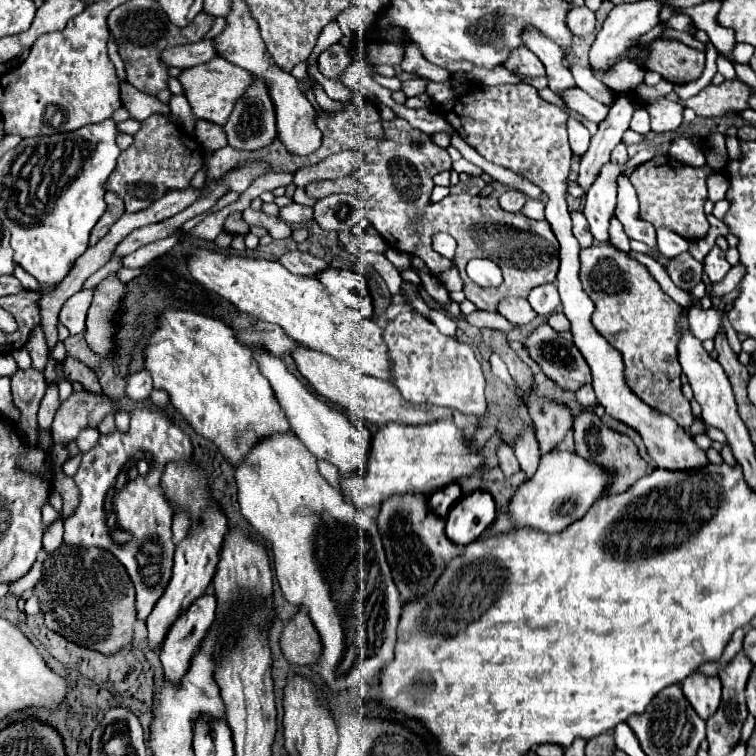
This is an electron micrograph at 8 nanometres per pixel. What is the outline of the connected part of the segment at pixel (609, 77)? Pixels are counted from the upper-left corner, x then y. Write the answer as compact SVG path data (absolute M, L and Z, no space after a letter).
M623 60L623 62L619 62L611 72L607 72L607 74L597 74L597 72L593 72L605 86L609 86L613 92L625 92L625 90L635 90L635 86L639 84L639 82L643 82L643 76L645 76L645 72L639 68L639 66L635 66L633 62L629 62L629 60Z

